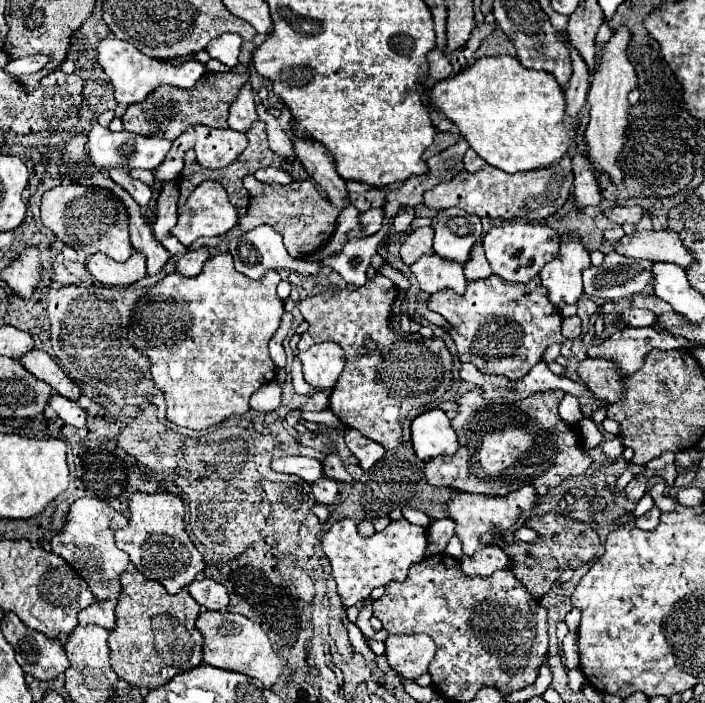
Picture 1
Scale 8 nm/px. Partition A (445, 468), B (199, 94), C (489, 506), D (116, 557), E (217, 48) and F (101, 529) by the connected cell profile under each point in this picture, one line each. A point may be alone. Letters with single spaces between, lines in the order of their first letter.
A
B
C
D F
E

